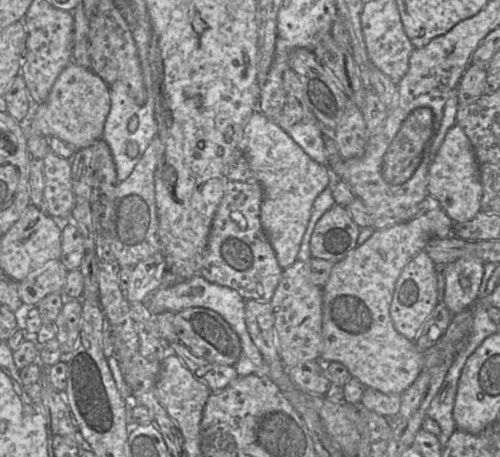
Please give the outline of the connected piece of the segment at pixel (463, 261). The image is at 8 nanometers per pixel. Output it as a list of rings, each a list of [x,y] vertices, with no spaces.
[[[463,257],[443,267],[444,303],[453,315],[476,302],[484,270],[484,263],[476,257]]]

